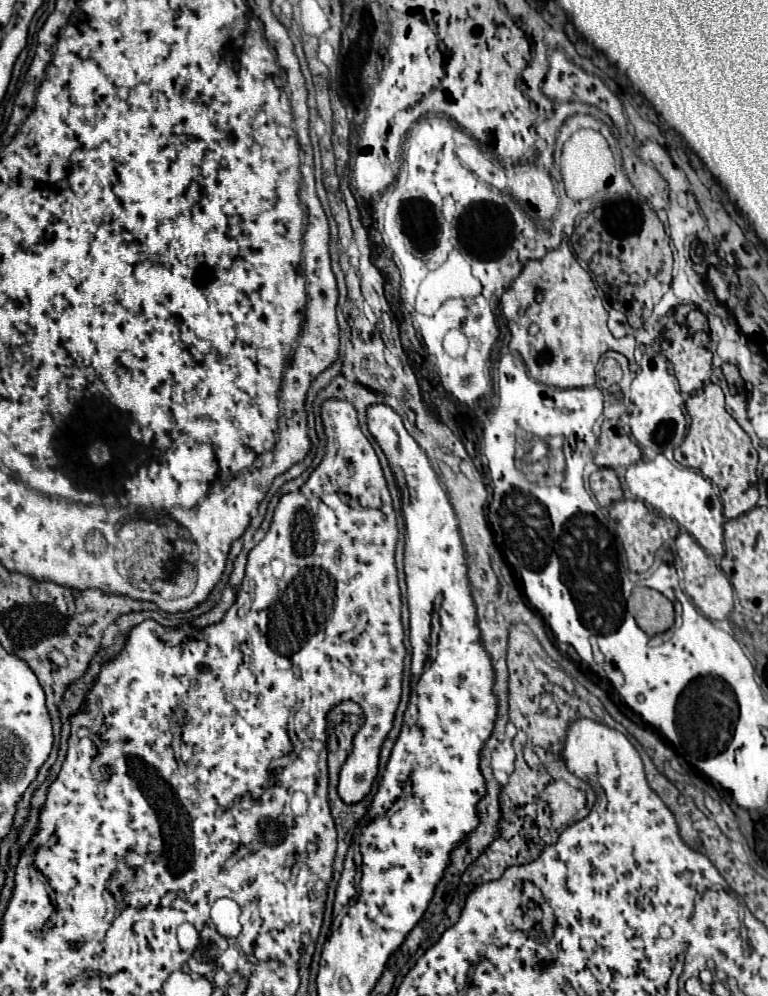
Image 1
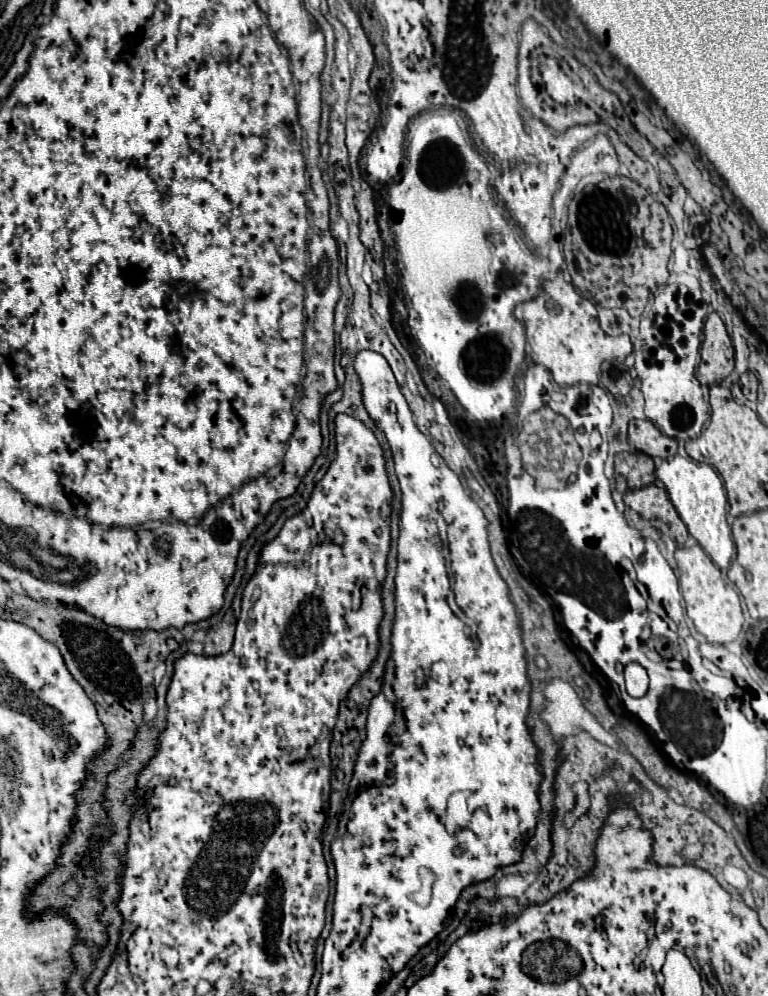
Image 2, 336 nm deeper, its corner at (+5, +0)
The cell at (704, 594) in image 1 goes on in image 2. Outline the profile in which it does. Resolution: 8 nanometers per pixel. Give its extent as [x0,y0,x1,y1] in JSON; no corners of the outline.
[675,544,743,644]

